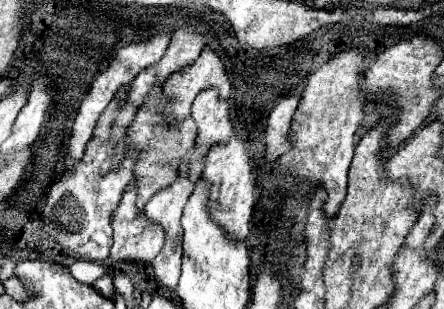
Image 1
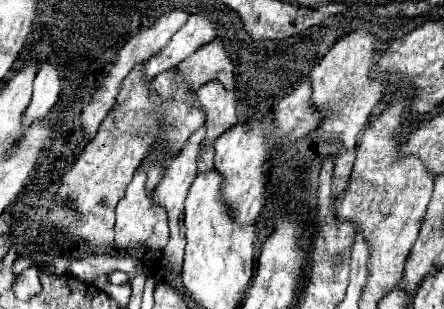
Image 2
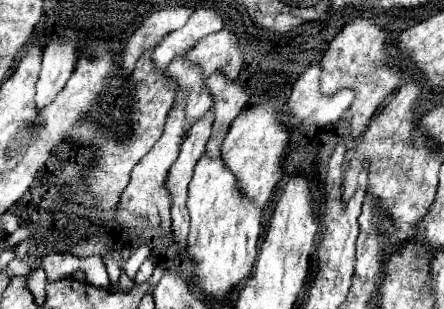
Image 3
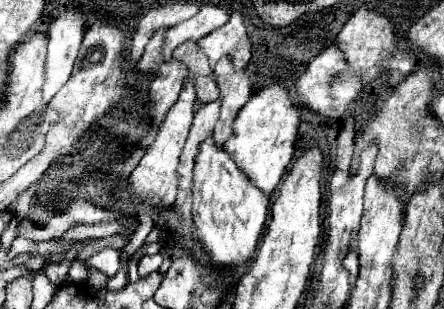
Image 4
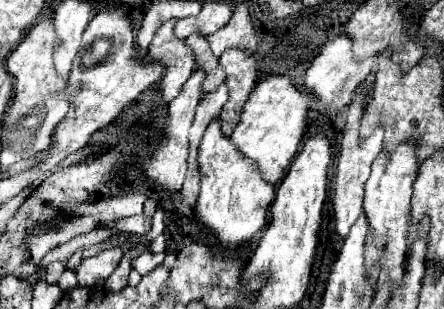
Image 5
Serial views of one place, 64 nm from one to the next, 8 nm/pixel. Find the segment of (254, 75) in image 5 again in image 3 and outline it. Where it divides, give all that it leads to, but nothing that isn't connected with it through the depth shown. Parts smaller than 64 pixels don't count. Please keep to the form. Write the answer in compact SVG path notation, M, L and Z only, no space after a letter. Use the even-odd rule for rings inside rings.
M214 72L208 78L208 88L214 94L214 110L216 110L216 120L212 128L212 136L206 144L206 152L210 156L220 156L220 144L224 136L228 134L228 128L232 120L242 112L242 108L248 104L250 94L246 92L246 86L242 82L228 80L222 72Z

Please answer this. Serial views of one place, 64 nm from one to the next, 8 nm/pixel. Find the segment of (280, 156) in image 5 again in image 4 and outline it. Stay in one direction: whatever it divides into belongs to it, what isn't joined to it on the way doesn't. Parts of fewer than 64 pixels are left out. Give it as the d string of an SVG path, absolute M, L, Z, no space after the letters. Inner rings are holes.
M276 82L264 86L262 90L256 90L234 120L234 134L226 140L228 152L248 174L248 178L268 194L272 194L294 158L300 114L302 106L292 100L282 82Z

